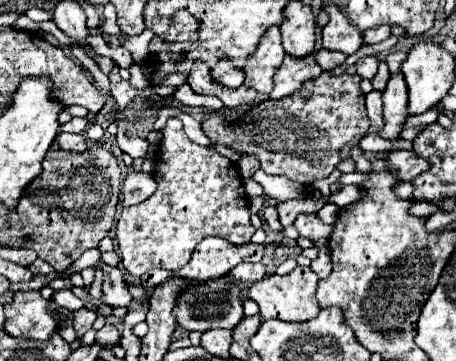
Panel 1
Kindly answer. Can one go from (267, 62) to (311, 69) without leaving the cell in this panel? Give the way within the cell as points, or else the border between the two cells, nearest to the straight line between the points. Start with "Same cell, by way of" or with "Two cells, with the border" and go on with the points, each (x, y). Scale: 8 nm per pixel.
Two cells, with the border (269, 95), (274, 88), (273, 76), (276, 74), (277, 68), (280, 68), (287, 54)

